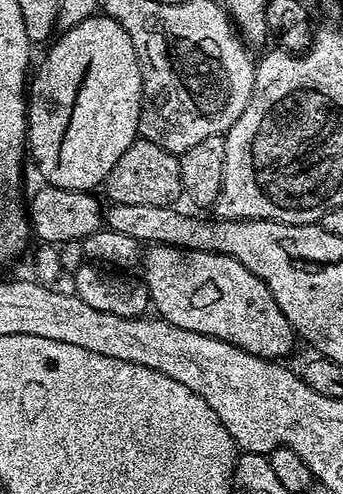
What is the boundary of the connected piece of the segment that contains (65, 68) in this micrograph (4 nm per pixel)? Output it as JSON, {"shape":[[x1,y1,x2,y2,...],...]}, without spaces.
{"shape":[[96,16,81,20,73,28,62,31,54,41,46,47,47,55,43,58,43,63,39,66,39,71,34,71,33,77,29,82,29,97,27,100,27,149,29,158,35,161,35,166,39,169,39,174,43,177,42,181,49,186,57,188,69,188,70,190,89,190,94,191,95,186,102,187,106,183,109,172,113,172,113,164,121,160,121,155,129,144,133,144,139,132,139,108,143,104,143,81,139,71,139,61,137,52,133,48,133,40,129,40,129,32,117,24,117,20,106,16]]}

